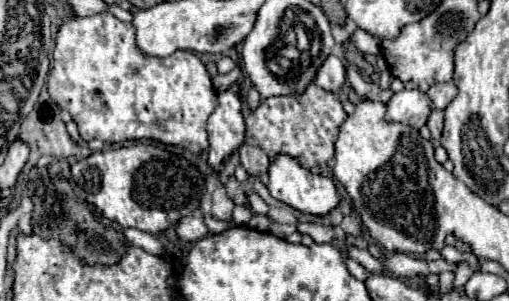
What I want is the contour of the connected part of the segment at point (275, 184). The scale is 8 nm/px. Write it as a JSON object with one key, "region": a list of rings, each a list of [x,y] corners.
{"region":[[[280,155],[272,165],[270,165],[270,171],[268,171],[268,189],[270,189],[270,195],[294,209],[298,209],[300,213],[306,213],[306,215],[328,215],[330,211],[334,211],[342,197],[334,185],[334,181],[330,177],[324,177],[324,175],[314,175],[306,169],[302,169],[292,157],[288,155]]]}

